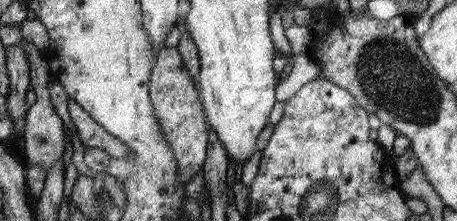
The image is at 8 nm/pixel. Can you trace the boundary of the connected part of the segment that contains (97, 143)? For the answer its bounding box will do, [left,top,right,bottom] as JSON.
[68,98,130,159]

